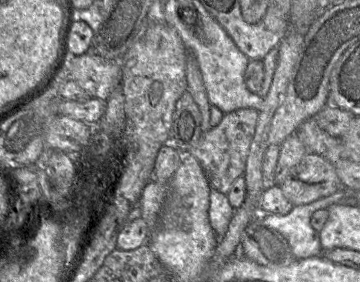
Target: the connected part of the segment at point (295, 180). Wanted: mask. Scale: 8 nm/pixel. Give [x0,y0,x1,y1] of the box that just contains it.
[280,153,343,206]

